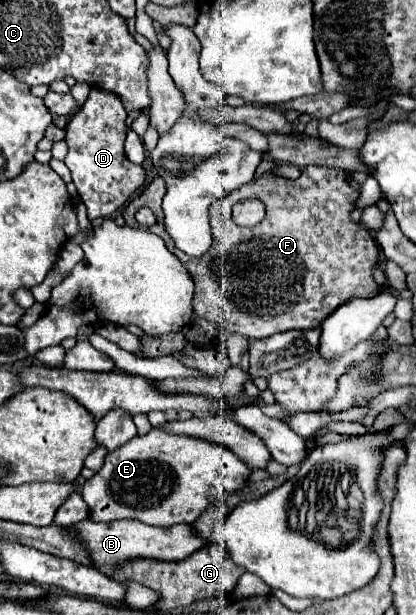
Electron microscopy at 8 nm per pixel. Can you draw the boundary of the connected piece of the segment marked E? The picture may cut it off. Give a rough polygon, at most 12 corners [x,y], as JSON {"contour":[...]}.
{"contour":[[154,428],[86,480],[94,522],[190,524],[246,486],[224,446]]}

